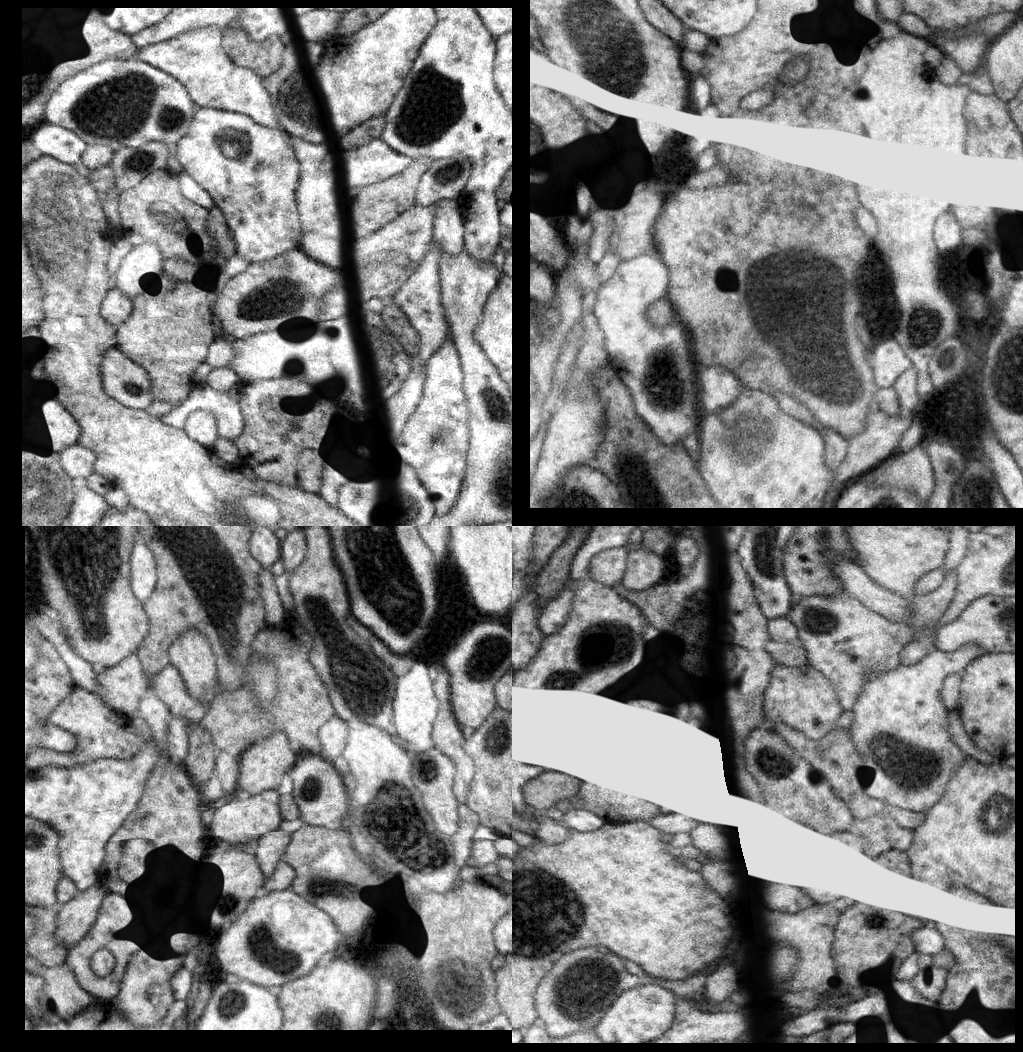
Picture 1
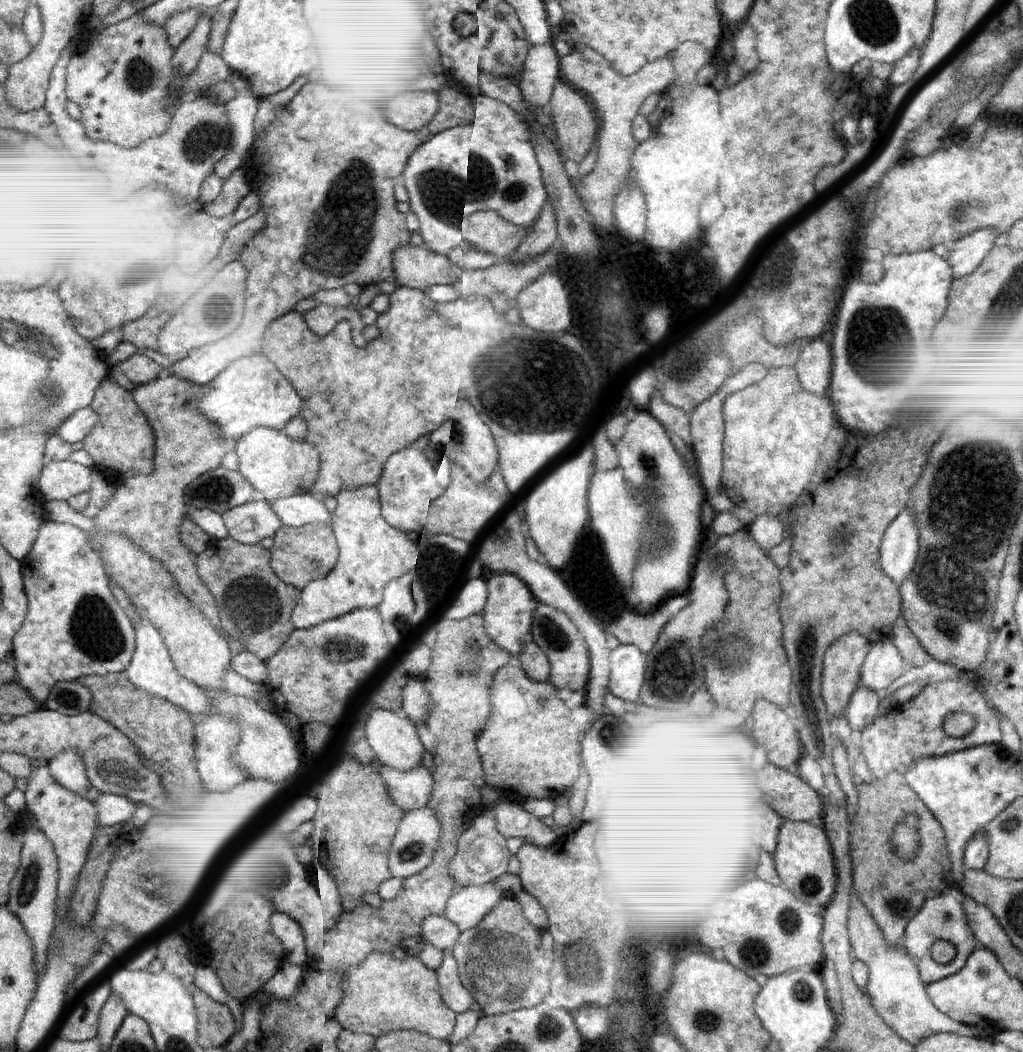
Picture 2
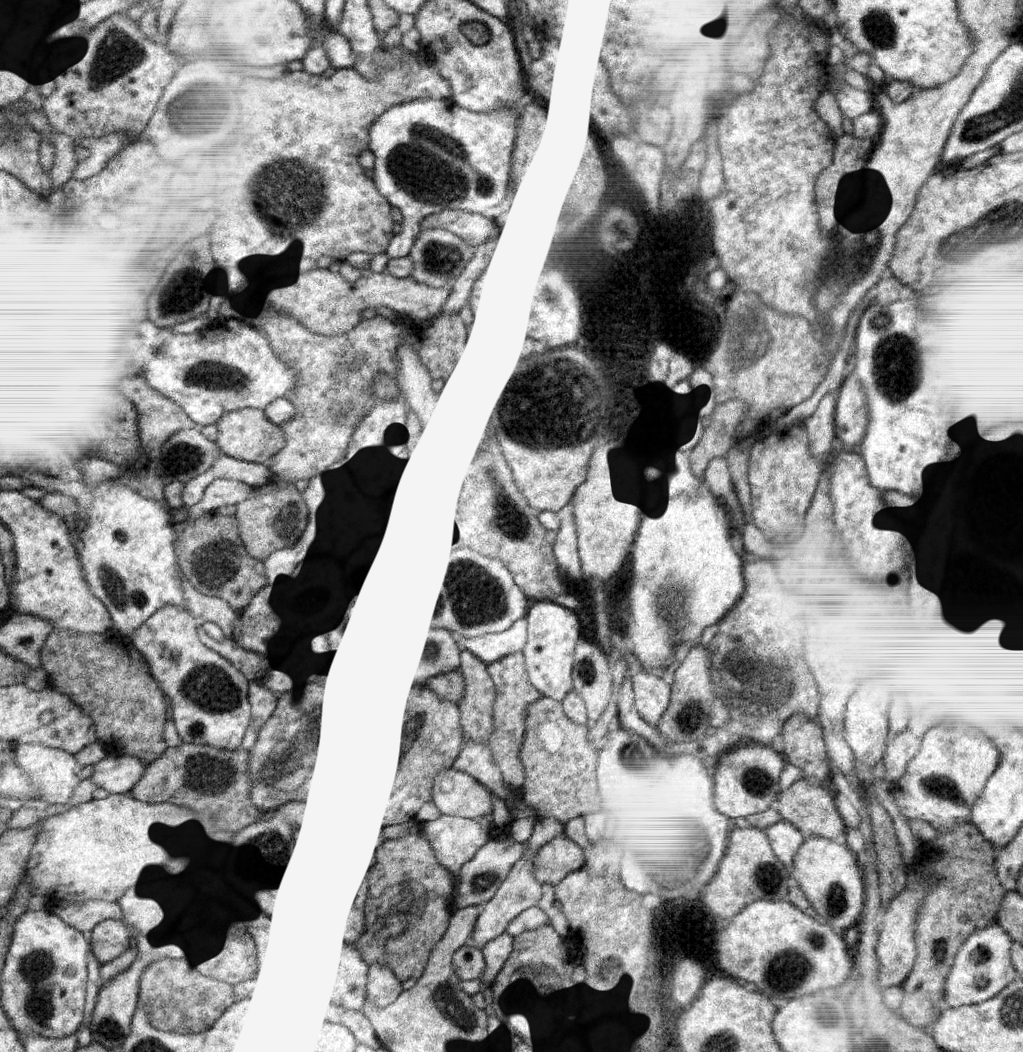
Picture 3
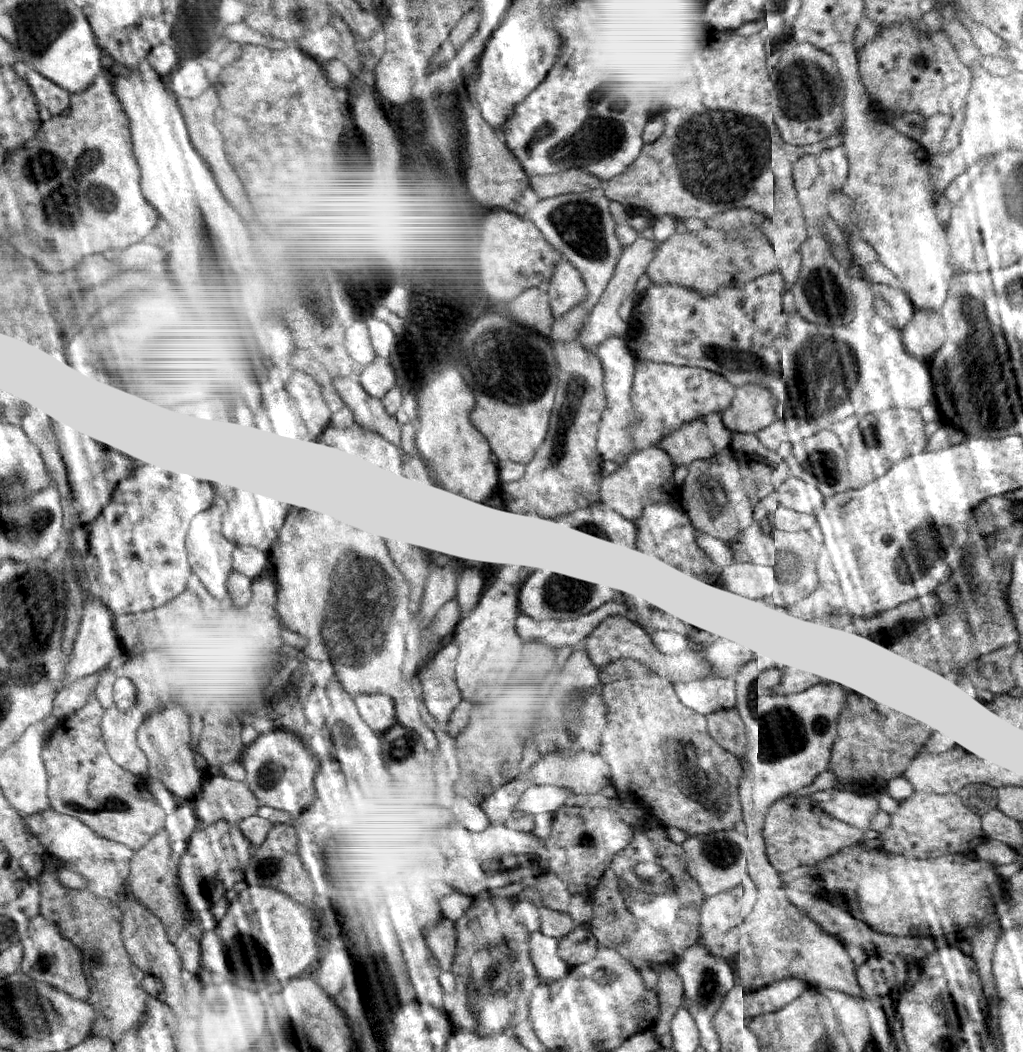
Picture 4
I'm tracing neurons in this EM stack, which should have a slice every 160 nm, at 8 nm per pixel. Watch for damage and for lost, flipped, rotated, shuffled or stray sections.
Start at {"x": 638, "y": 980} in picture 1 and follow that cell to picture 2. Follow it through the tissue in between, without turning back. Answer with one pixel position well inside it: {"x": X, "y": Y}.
{"x": 466, "y": 439}

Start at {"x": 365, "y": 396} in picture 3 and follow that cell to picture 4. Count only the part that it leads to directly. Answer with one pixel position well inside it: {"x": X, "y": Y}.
{"x": 698, "y": 439}

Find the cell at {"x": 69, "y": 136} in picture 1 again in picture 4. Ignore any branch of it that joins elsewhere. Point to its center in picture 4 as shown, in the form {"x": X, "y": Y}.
{"x": 555, "y": 635}

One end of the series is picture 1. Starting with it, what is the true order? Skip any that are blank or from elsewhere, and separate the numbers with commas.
1, 2, 3, 4

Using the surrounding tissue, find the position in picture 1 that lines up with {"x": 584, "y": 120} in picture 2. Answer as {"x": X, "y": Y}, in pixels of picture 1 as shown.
{"x": 1000, "y": 77}

